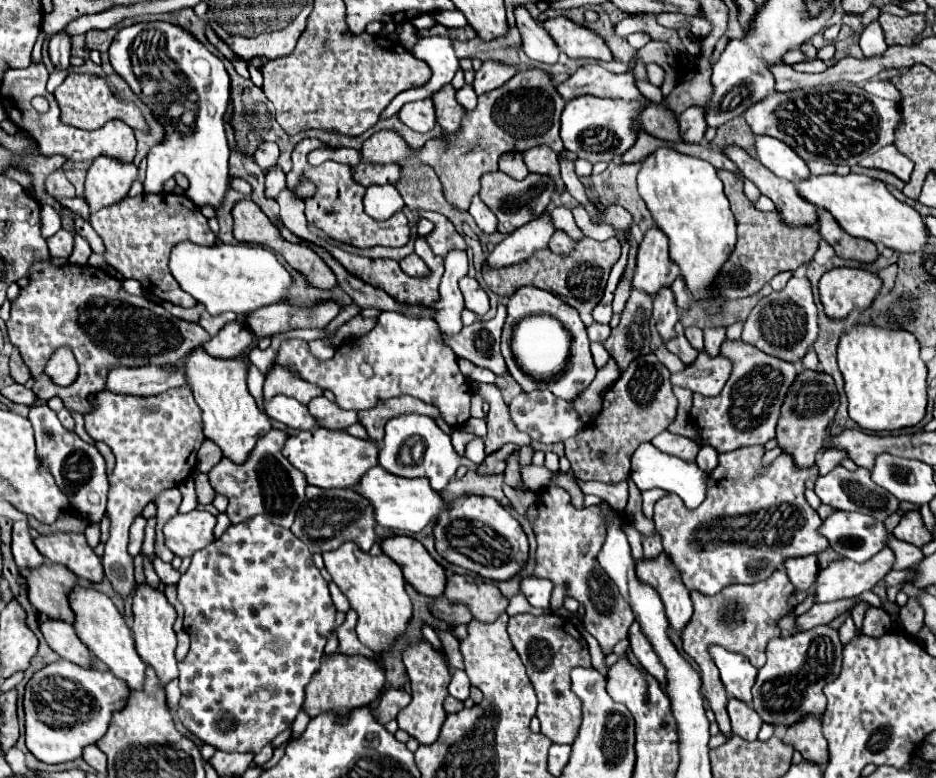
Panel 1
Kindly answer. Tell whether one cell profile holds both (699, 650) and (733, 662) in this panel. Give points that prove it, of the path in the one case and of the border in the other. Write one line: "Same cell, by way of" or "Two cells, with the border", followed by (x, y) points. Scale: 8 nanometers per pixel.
Two cells, with the border (721, 679), (715, 661), (713, 661), (713, 657), (709, 653), (709, 649), (712, 646), (723, 646), (732, 652), (742, 653), (753, 665)

